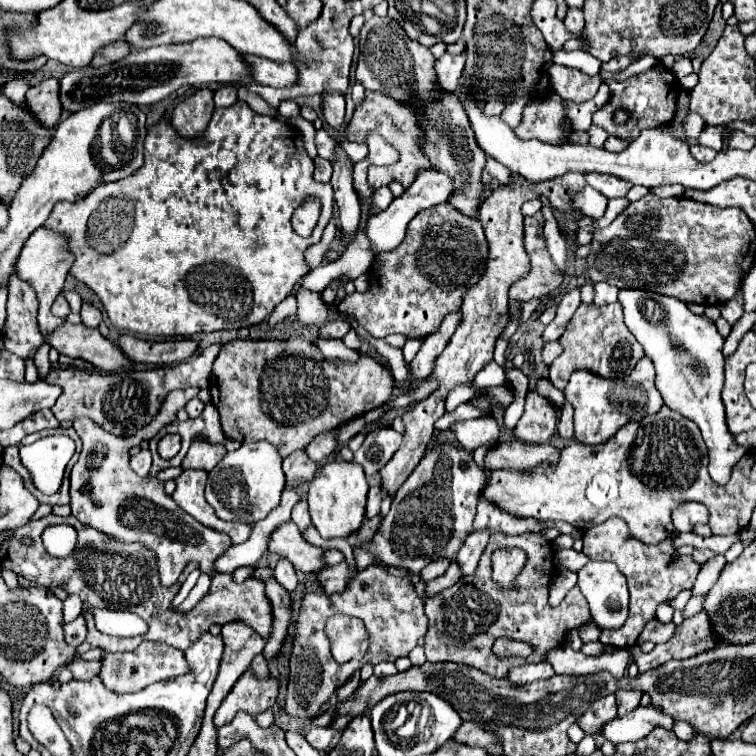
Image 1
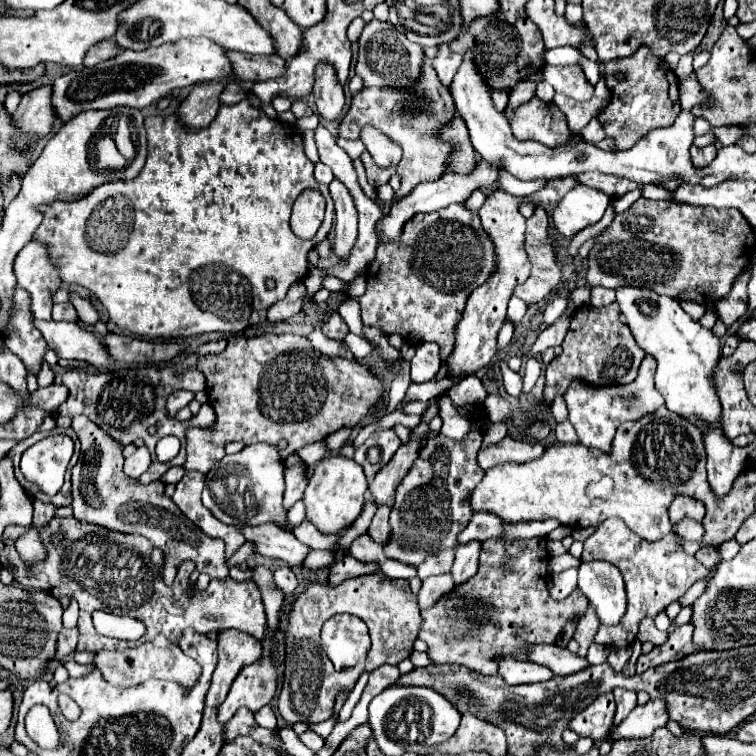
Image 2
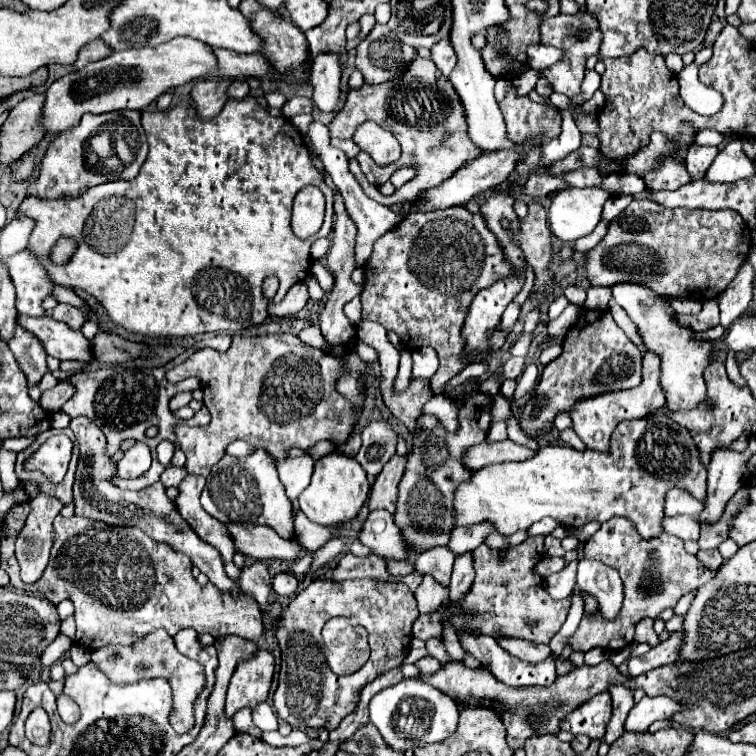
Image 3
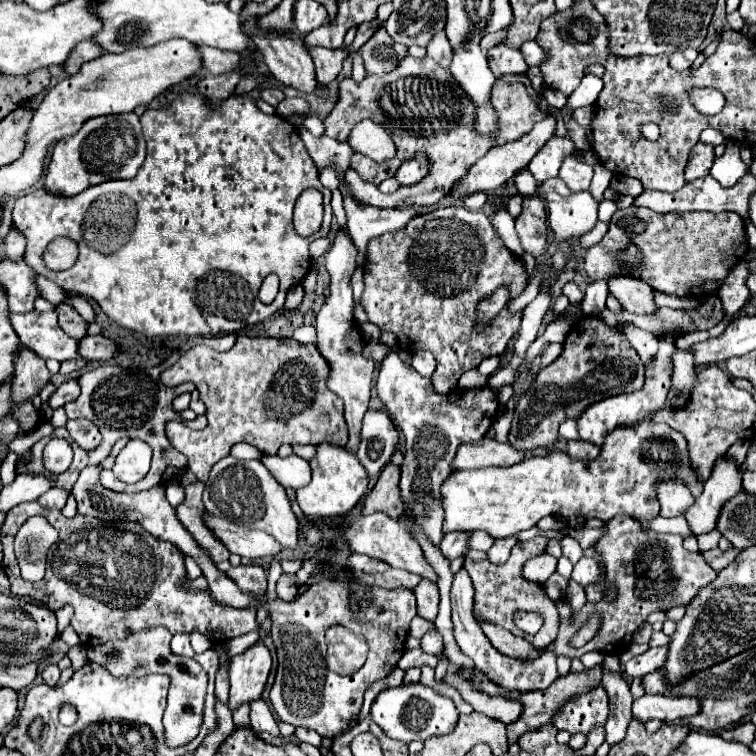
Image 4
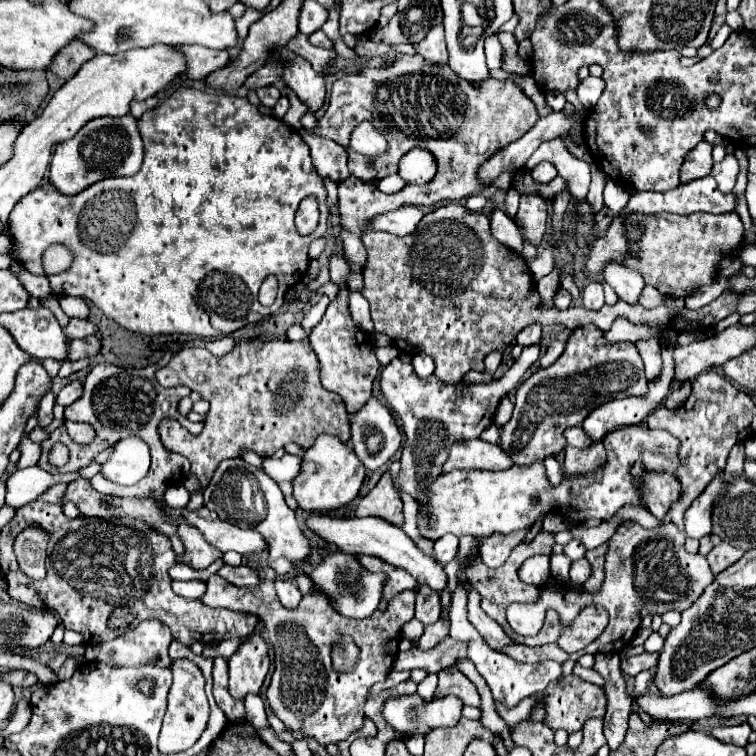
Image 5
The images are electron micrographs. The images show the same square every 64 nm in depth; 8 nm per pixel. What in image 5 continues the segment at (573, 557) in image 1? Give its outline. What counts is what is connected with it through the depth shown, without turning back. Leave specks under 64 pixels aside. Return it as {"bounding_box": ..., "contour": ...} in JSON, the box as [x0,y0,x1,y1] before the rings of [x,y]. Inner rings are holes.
{"bounding_box":[520,556,550,586],"contour":[[[532,556],[520,566],[520,580],[544,586],[550,580],[550,556]]]}

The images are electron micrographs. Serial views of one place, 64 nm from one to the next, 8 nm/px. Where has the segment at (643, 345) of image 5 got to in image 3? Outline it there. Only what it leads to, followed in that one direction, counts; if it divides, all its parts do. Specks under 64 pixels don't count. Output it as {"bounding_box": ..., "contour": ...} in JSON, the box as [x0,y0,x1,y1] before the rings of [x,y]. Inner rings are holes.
{"bounding_box":[608,302,640,346],"contour":[[[612,302],[612,304],[608,304],[608,308],[610,308],[610,312],[612,312],[612,316],[614,316],[614,320],[616,320],[616,324],[630,336],[630,338],[634,338],[636,340],[636,344],[640,346],[640,336],[636,334],[636,328],[634,328],[634,324],[632,324],[632,320],[628,318],[628,314],[616,304],[616,302]]]}

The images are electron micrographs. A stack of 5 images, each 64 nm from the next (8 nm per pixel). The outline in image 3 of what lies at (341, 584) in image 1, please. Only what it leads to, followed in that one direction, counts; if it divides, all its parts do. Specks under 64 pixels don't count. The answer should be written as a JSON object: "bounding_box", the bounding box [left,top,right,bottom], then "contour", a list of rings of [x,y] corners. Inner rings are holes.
{"bounding_box":[334,554,398,580],"contour":[[[344,554],[334,570],[334,580],[350,580],[350,578],[384,578],[384,580],[398,580],[392,578],[386,572],[386,562],[380,556],[354,556],[354,554]]]}

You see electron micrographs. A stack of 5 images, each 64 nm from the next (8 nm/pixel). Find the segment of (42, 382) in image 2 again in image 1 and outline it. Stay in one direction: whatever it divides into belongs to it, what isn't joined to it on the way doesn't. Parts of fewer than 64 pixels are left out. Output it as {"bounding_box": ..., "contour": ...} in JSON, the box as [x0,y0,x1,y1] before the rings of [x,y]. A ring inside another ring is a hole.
{"bounding_box":[34,342,50,378],"contour":[[[44,342],[42,346],[40,346],[40,350],[36,350],[34,352],[34,364],[36,364],[36,368],[38,368],[38,374],[40,374],[40,378],[44,378],[46,374],[48,374],[48,370],[50,370],[50,360],[48,360],[48,350],[50,350],[50,344],[48,342]]]}

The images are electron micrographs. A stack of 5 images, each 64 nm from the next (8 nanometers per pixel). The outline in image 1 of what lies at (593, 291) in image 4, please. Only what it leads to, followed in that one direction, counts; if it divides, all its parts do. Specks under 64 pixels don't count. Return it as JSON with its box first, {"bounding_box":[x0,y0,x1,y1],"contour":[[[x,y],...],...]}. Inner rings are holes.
{"bounding_box":[594,282,616,306],"contour":[[[596,282],[594,288],[596,288],[594,304],[604,306],[604,304],[616,302],[616,286],[610,286],[610,284],[606,284],[606,282]]]}

